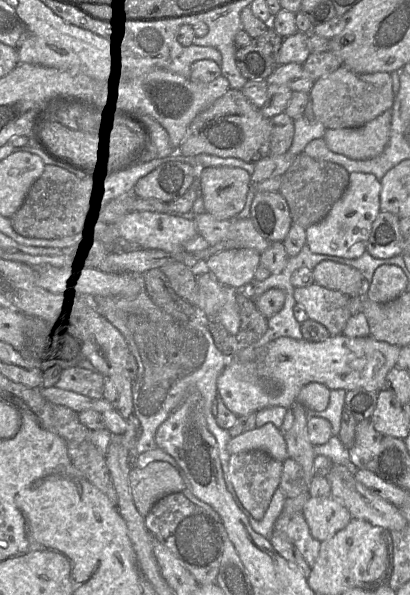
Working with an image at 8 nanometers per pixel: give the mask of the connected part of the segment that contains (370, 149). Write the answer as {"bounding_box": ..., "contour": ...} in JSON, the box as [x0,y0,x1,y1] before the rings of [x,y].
{"bounding_box":[323,109,391,160],"contour":[[[391,109],[355,128],[327,128],[323,139],[327,147],[351,159],[366,160],[380,155],[390,139]]]}

